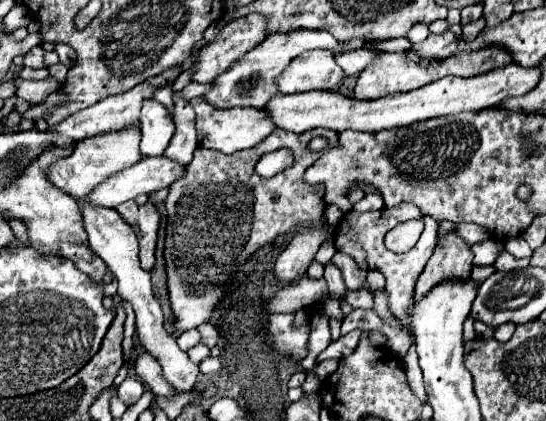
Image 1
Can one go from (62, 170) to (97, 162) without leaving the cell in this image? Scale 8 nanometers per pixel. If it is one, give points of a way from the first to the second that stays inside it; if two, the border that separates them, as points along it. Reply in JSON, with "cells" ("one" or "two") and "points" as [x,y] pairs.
{"cells":"one","points":[[95,153]]}

